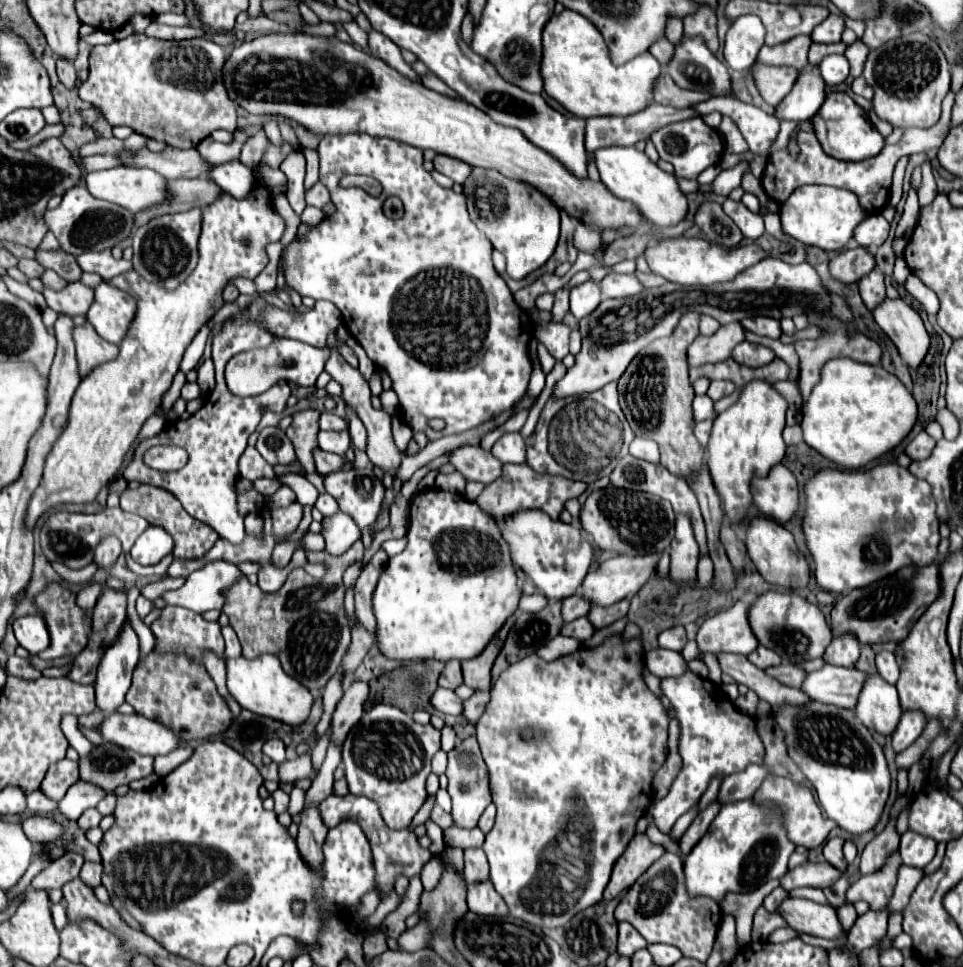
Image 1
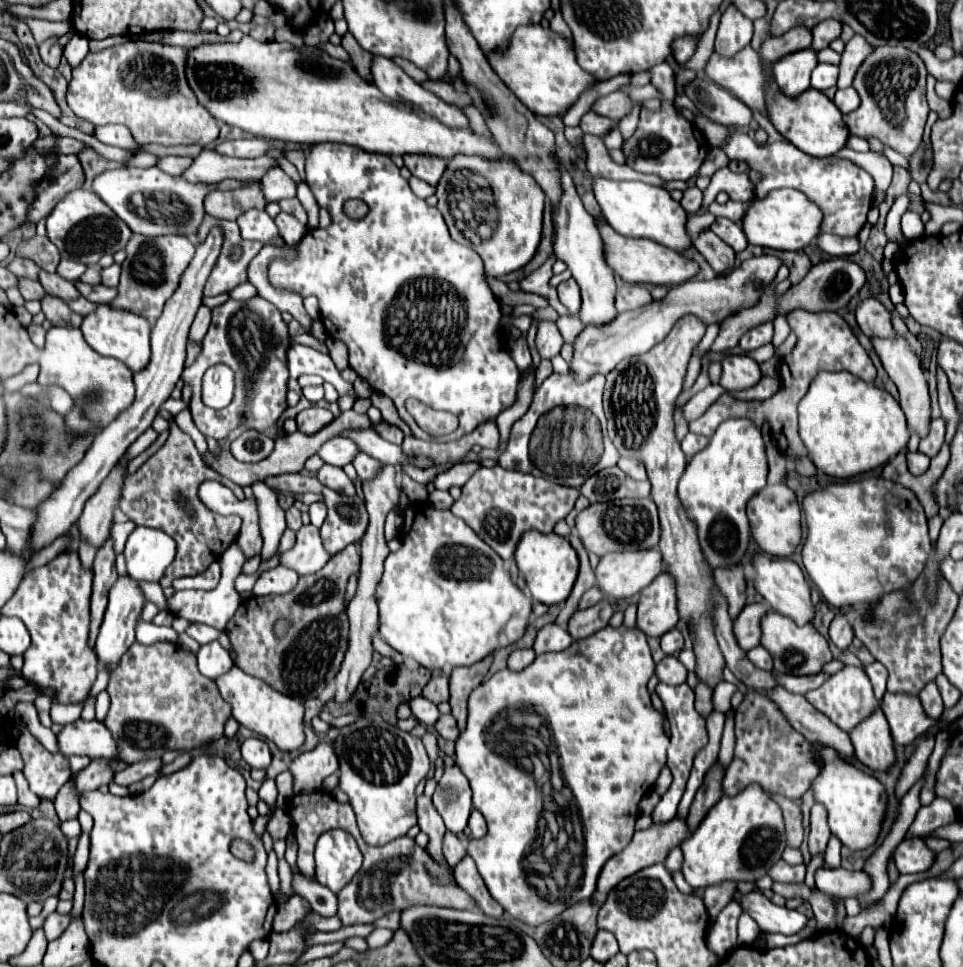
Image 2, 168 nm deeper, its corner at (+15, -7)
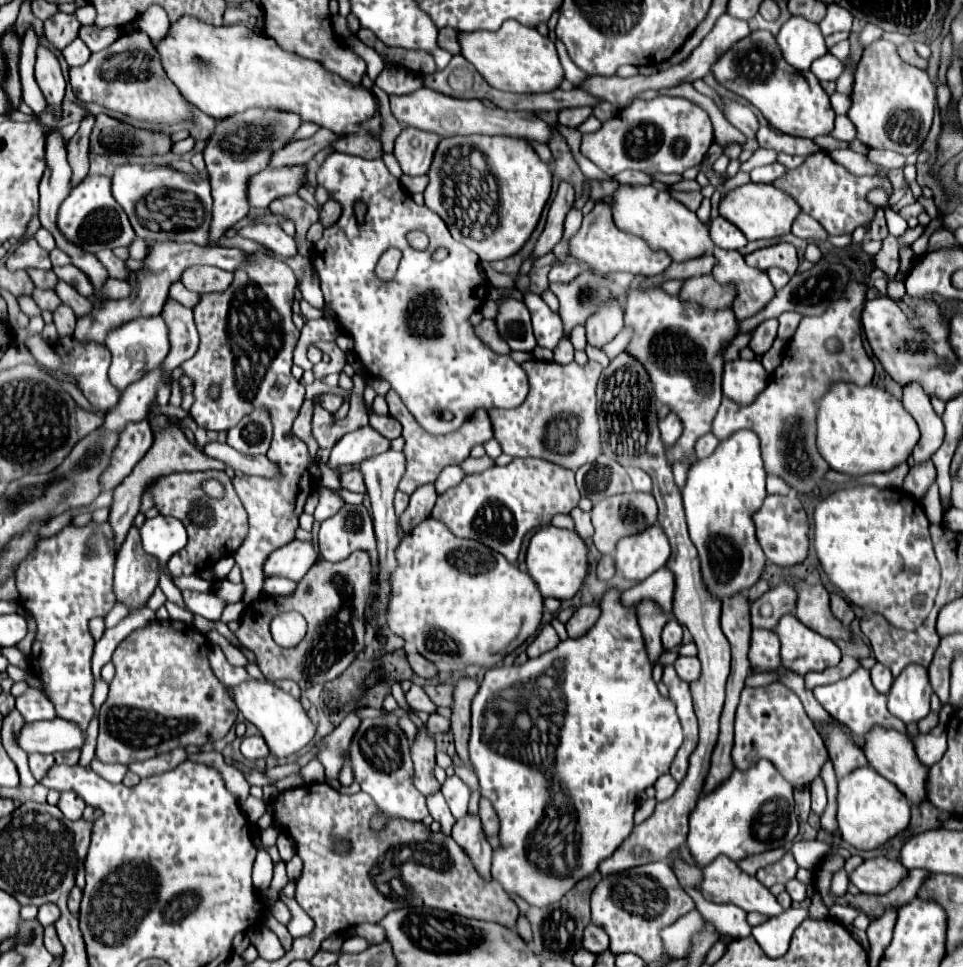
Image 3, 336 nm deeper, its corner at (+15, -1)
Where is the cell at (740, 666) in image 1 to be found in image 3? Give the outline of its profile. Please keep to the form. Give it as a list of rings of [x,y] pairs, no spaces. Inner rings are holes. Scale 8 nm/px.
[[[823,725],[821,733],[827,739],[827,749],[829,749],[829,757],[831,757],[833,765],[835,765],[837,779],[849,775],[857,767],[869,765],[867,759],[865,759],[863,749],[853,745],[851,739],[841,731],[841,727],[837,727],[837,725]]]

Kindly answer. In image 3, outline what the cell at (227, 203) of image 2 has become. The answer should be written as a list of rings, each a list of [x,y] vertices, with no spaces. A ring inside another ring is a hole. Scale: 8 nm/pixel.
[[[273,167],[257,173],[249,183],[249,203],[251,207],[269,207],[277,197],[297,193],[305,183],[307,167]]]

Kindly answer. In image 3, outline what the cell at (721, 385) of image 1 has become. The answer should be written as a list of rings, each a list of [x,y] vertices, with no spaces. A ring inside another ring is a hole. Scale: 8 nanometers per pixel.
[[[669,413],[665,419],[659,421],[659,431],[661,431],[661,441],[669,447],[679,439],[679,435],[683,431],[681,429],[681,421],[673,413]]]

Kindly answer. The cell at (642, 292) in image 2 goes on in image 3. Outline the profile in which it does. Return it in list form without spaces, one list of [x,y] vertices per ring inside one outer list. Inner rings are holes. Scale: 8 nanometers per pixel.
[[[633,289],[633,291],[629,293],[629,299],[627,299],[625,327],[631,327],[631,329],[633,329],[633,339],[629,341],[629,347],[627,347],[625,351],[631,353],[631,355],[645,367],[645,371],[649,371],[649,381],[653,383],[653,395],[655,395],[655,399],[657,399],[661,405],[667,405],[669,411],[675,413],[675,415],[681,419],[681,423],[683,423],[683,433],[681,433],[681,437],[677,439],[677,443],[673,443],[671,447],[667,447],[667,455],[665,455],[665,457],[669,459],[669,465],[675,465],[675,463],[679,463],[679,461],[689,461],[689,465],[693,465],[693,463],[697,461],[697,455],[695,455],[695,451],[693,451],[695,441],[697,441],[701,435],[705,435],[705,433],[711,431],[713,415],[717,413],[717,407],[721,405],[721,399],[723,399],[723,393],[721,393],[721,375],[723,375],[723,365],[725,365],[725,361],[723,361],[723,351],[725,351],[727,345],[733,341],[733,337],[739,335],[739,331],[737,331],[737,317],[733,315],[733,309],[731,309],[731,307],[725,307],[725,309],[721,309],[721,311],[713,311],[713,309],[709,309],[709,307],[701,307],[699,303],[683,301],[679,295],[669,295],[669,293],[665,293],[663,289],[649,289],[649,291],[637,291],[637,289]]]

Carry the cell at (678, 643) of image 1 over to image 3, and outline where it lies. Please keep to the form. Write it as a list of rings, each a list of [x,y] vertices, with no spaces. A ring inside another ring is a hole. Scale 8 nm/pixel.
[[[671,617],[671,619],[665,623],[665,627],[663,627],[663,647],[665,647],[665,651],[671,651],[671,649],[679,647],[679,645],[681,645],[681,639],[683,639],[683,629],[681,629],[681,625]]]

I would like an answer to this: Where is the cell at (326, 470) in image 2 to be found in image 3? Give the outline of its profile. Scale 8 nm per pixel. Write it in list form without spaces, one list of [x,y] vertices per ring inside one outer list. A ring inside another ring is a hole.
[[[359,469],[343,473],[341,485],[343,485],[343,489],[349,489],[353,493],[365,493],[365,481],[363,481],[363,475]]]

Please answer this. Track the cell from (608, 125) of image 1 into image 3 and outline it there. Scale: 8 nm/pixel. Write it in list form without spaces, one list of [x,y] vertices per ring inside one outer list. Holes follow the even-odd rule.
[[[571,107],[571,109],[559,111],[557,119],[559,119],[559,123],[563,123],[567,127],[579,127],[591,113],[593,113],[591,107]]]

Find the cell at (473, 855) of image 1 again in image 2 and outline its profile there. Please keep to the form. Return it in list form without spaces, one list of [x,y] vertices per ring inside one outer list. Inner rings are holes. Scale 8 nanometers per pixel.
[[[447,831],[447,833],[445,833],[443,853],[445,853],[445,859],[447,859],[447,863],[449,863],[451,867],[455,867],[455,865],[457,865],[457,861],[461,861],[461,859],[467,855],[463,841],[461,841],[457,835],[453,835],[451,831]]]

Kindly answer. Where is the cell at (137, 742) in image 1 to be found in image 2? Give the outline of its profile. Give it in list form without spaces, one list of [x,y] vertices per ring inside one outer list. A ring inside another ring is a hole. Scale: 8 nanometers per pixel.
[[[75,721],[57,735],[63,755],[87,755],[91,759],[117,759],[119,745],[101,721]]]

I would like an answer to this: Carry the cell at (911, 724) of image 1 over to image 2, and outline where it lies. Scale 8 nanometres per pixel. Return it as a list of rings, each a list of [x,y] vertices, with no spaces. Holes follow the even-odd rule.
[[[885,693],[881,709],[889,721],[895,745],[909,745],[919,735],[923,735],[931,725],[937,725],[937,721],[931,721],[925,715],[919,697],[913,695]]]

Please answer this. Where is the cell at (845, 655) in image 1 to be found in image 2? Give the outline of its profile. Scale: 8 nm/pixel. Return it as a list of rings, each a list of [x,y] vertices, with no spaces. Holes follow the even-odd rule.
[[[837,613],[835,619],[831,621],[831,627],[829,627],[829,637],[831,637],[831,643],[839,649],[847,649],[853,641],[853,629],[849,625],[849,621],[845,619],[845,615]]]

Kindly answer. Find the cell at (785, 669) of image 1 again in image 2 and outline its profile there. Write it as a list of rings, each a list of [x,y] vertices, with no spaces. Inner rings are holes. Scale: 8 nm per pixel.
[[[775,673],[777,685],[791,693],[807,693],[811,689],[817,689],[829,675],[827,673],[817,673],[817,675],[807,675],[807,677],[797,677],[797,675],[785,675],[785,673]]]

